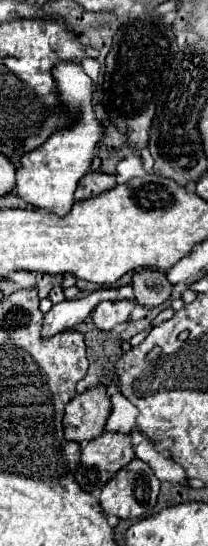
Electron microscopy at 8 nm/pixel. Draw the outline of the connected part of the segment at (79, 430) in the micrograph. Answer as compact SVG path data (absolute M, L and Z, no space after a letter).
M103 384L77 394L65 408L65 436L69 440L93 440L105 430L111 414L111 398Z

